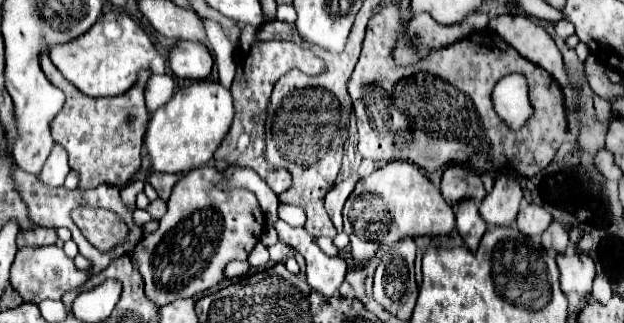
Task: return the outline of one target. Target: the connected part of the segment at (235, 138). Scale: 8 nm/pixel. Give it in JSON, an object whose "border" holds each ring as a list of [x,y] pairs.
{"border":[[[250,24],[241,29],[241,45],[235,51],[237,75],[235,75],[233,85],[231,85],[231,95],[233,95],[233,103],[235,103],[235,117],[233,117],[231,129],[223,137],[223,143],[215,151],[215,159],[227,159],[231,165],[255,169],[267,181],[267,185],[279,195],[291,187],[291,175],[289,175],[289,171],[271,167],[271,163],[267,163],[267,157],[263,155],[263,151],[265,151],[265,121],[261,117],[267,111],[275,81],[283,73],[287,73],[289,69],[299,69],[299,71],[305,71],[305,75],[319,75],[325,71],[325,63],[313,51],[299,47],[297,43],[257,41],[255,39],[257,29],[259,26]]]}

